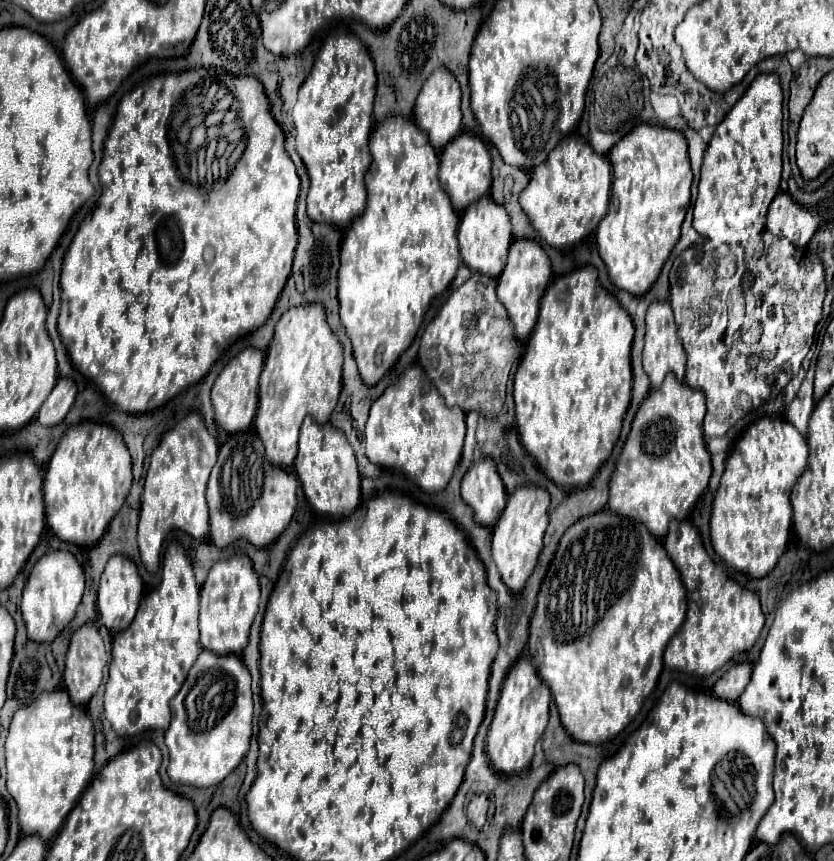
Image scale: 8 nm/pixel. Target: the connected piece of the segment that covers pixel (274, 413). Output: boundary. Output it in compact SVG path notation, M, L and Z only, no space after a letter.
M322 304L296 306L282 314L276 324L274 338L266 350L264 370L260 376L256 432L266 446L270 462L290 468L296 460L296 434L306 416L320 424L330 420L342 388L344 348L332 334Z

